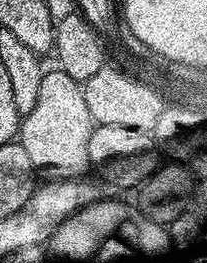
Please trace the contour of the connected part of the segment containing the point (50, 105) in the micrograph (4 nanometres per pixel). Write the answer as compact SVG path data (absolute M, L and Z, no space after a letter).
M49 69L39 88L39 101L35 101L35 109L20 120L19 142L23 149L27 149L33 168L42 176L50 180L79 179L90 170L89 146L94 126L87 109L84 86L77 83L75 77L67 77L67 73L60 69Z

